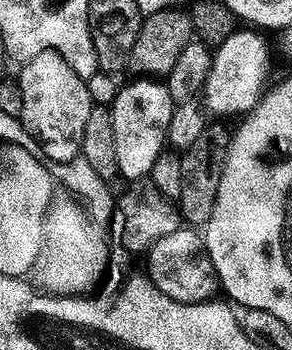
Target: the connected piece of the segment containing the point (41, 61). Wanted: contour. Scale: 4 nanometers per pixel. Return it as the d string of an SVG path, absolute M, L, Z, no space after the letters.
M42 52L26 61L17 75L21 90L21 114L24 130L39 143L43 153L58 164L69 162L83 151L85 122L93 107L87 81L83 80L65 58L56 52Z

